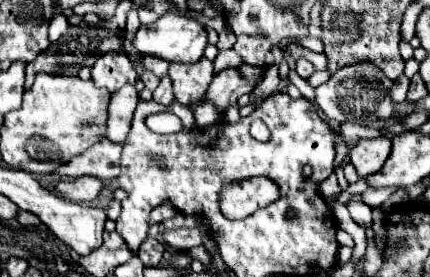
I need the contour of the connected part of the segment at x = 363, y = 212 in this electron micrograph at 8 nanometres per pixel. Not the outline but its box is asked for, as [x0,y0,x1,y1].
[347,201,373,229]

